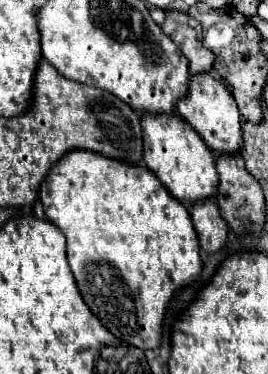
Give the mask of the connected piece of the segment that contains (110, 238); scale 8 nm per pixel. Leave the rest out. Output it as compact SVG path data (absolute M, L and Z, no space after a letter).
M81 148L69 150L61 160L57 160L51 166L47 178L41 182L39 200L43 202L47 220L53 222L67 238L67 262L71 266L77 288L79 288L85 304L89 306L89 310L101 320L103 326L107 326L113 332L115 338L119 338L127 344L133 344L137 348L157 348L161 342L161 324L163 324L163 316L165 316L165 306L169 304L169 300L177 288L189 284L201 272L199 240L197 240L197 234L195 234L195 228L193 228L193 222L191 222L191 216L189 216L189 210L185 208L185 204L175 200L175 196L171 196L171 192L167 192L167 188L157 180L157 176L145 164L127 164L127 162L111 160L107 156L101 156L97 152L87 152Z

